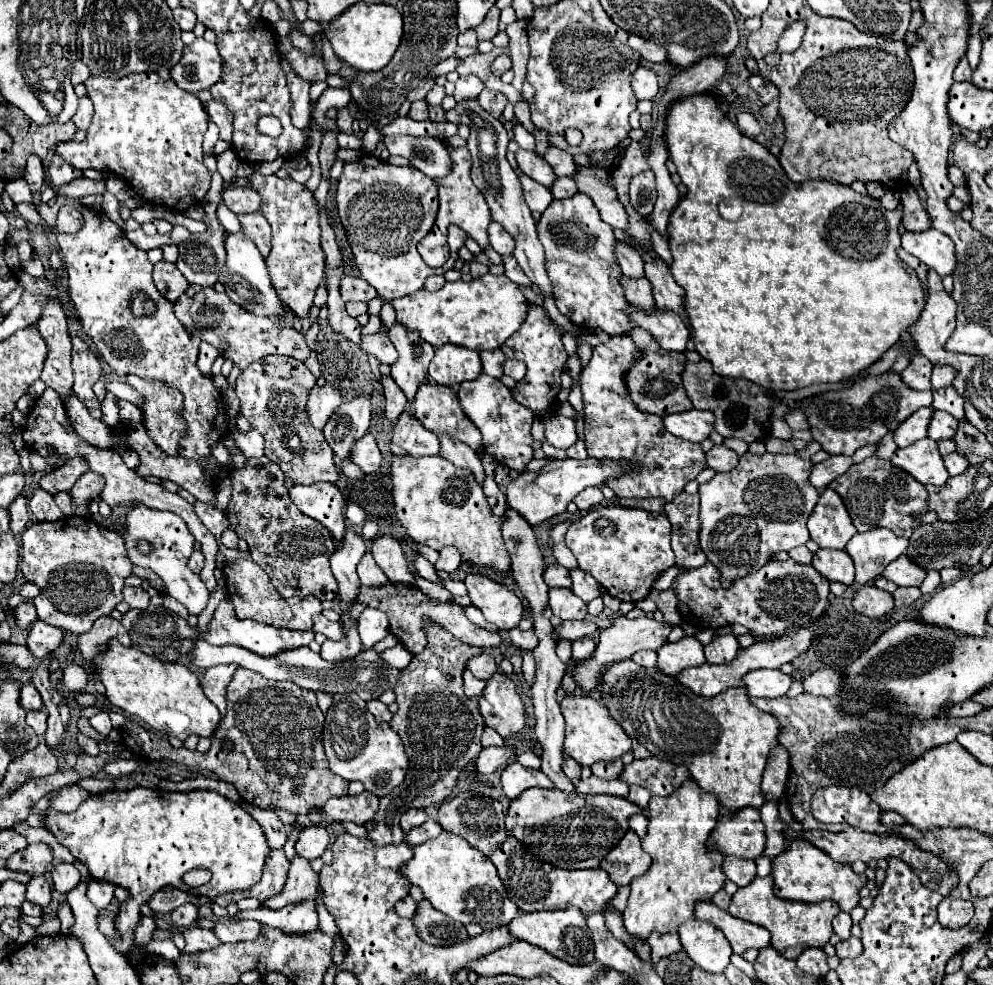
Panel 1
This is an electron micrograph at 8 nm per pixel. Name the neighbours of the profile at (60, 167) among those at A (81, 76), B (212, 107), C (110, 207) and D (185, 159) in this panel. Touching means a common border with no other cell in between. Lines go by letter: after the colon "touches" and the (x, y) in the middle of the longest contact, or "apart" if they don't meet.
A: apart
B: apart
C: apart
D: touches (67, 162)

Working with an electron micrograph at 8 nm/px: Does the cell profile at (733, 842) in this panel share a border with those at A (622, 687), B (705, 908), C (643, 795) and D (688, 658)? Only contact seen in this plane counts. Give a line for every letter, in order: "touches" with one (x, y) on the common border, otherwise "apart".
A: touches (742, 808)
B: apart
C: apart
D: apart

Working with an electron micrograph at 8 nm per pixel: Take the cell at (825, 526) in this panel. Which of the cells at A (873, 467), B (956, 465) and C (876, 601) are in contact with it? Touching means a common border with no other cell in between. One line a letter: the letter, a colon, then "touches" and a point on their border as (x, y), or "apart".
A: touches (845, 507)
B: apart
C: apart

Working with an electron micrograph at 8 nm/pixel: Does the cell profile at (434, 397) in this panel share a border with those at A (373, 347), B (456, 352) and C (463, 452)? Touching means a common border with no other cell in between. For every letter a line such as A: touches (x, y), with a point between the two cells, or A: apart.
A: apart
B: touches (444, 385)
C: touches (459, 439)

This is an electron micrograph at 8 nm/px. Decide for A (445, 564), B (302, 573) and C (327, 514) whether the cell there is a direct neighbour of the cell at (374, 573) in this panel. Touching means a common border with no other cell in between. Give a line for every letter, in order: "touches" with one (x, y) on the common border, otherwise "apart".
A: apart
B: apart
C: apart

